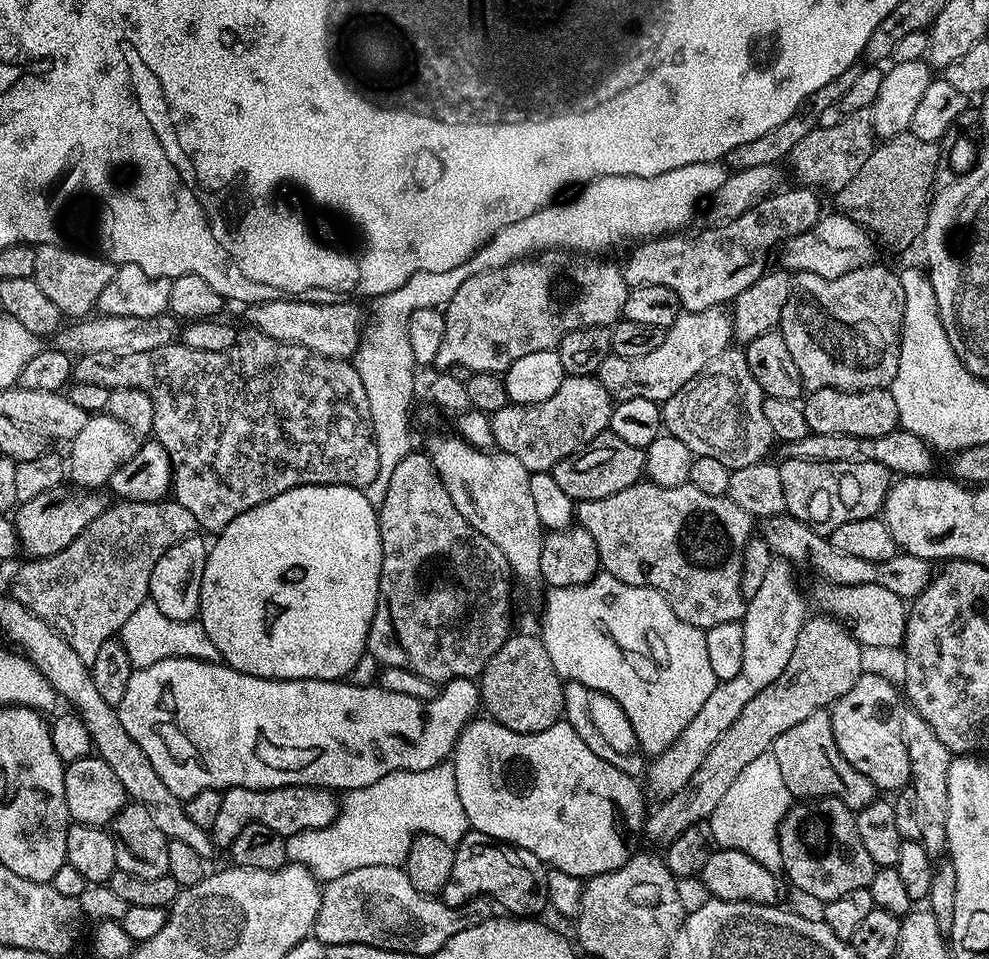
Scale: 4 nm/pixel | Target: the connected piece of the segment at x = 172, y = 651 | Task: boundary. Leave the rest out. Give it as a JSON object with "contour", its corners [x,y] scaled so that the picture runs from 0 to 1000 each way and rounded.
{"contour":[[[152,624],[146,626],[144,632],[140,632],[140,636],[135,636],[135,640],[131,640],[131,644],[127,644],[127,649],[121,654],[119,666],[129,683],[129,689],[133,691],[134,698],[151,697],[156,694],[156,690],[164,690],[173,684],[215,690],[222,688],[216,669],[212,669],[212,661],[208,661],[201,645],[168,644],[168,640],[164,640],[164,636],[160,636],[160,632]]]}

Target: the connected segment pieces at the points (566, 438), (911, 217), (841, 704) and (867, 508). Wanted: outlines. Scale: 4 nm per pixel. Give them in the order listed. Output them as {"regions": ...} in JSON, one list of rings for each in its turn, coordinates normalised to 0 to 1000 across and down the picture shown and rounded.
{"regions":[[[[571,392],[568,403],[552,415],[552,419],[540,419],[539,421],[515,420],[508,428],[496,431],[495,442],[498,450],[501,466],[524,478],[528,486],[532,486],[535,493],[555,492],[568,478],[580,473],[590,464],[596,463],[601,457],[616,449],[619,440],[619,426],[621,418],[603,392]]],[[[920,136],[897,143],[883,153],[880,165],[876,165],[876,173],[872,173],[844,205],[849,216],[846,218],[867,234],[873,234],[891,255],[918,259],[934,245],[938,214],[944,200],[942,191],[946,188],[946,174],[951,171],[951,155],[940,148],[932,148],[932,144]]],[[[872,703],[839,738],[841,773],[847,778],[851,790],[890,824],[909,824],[922,811],[918,774],[912,765],[914,742],[910,730],[912,734],[907,714],[905,717],[896,706]]],[[[794,479],[794,484],[788,485],[791,494],[791,515],[795,515],[795,534],[796,537],[807,540],[815,548],[819,548],[829,559],[837,559],[843,553],[847,553],[847,548],[851,548],[860,542],[880,542],[891,537],[894,520],[898,518],[898,511],[904,504],[903,493],[898,491],[896,486],[888,486],[888,482],[835,482],[834,480],[803,480]]]]}

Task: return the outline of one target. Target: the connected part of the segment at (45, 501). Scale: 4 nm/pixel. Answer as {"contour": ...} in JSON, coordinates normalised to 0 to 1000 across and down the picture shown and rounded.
{"contour":[[[61,507],[52,509],[19,527],[16,562],[19,575],[25,576],[25,581],[54,580],[67,574],[67,569],[71,569],[71,565],[75,565],[75,561],[79,561],[79,557],[83,557],[83,553],[87,553],[87,548],[91,548],[91,544],[95,544],[107,529],[107,521],[101,515],[81,511],[76,514],[78,517],[68,517],[63,510]]]}

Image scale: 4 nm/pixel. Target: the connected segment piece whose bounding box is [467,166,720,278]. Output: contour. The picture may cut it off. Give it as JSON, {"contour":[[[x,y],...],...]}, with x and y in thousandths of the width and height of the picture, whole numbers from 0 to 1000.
{"contour":[[[706,173],[705,176],[692,175],[677,179],[674,184],[664,187],[644,187],[641,184],[605,184],[602,188],[594,189],[585,197],[586,200],[579,209],[571,213],[559,211],[540,223],[532,223],[525,231],[516,231],[504,240],[504,244],[492,251],[473,270],[473,290],[495,282],[511,279],[512,276],[529,272],[537,263],[550,263],[553,259],[579,259],[590,265],[605,265],[610,259],[623,254],[626,250],[647,252],[652,248],[665,248],[670,244],[683,243],[690,234],[696,233],[704,221],[707,209],[715,210],[728,189],[727,180],[721,175]]]}

